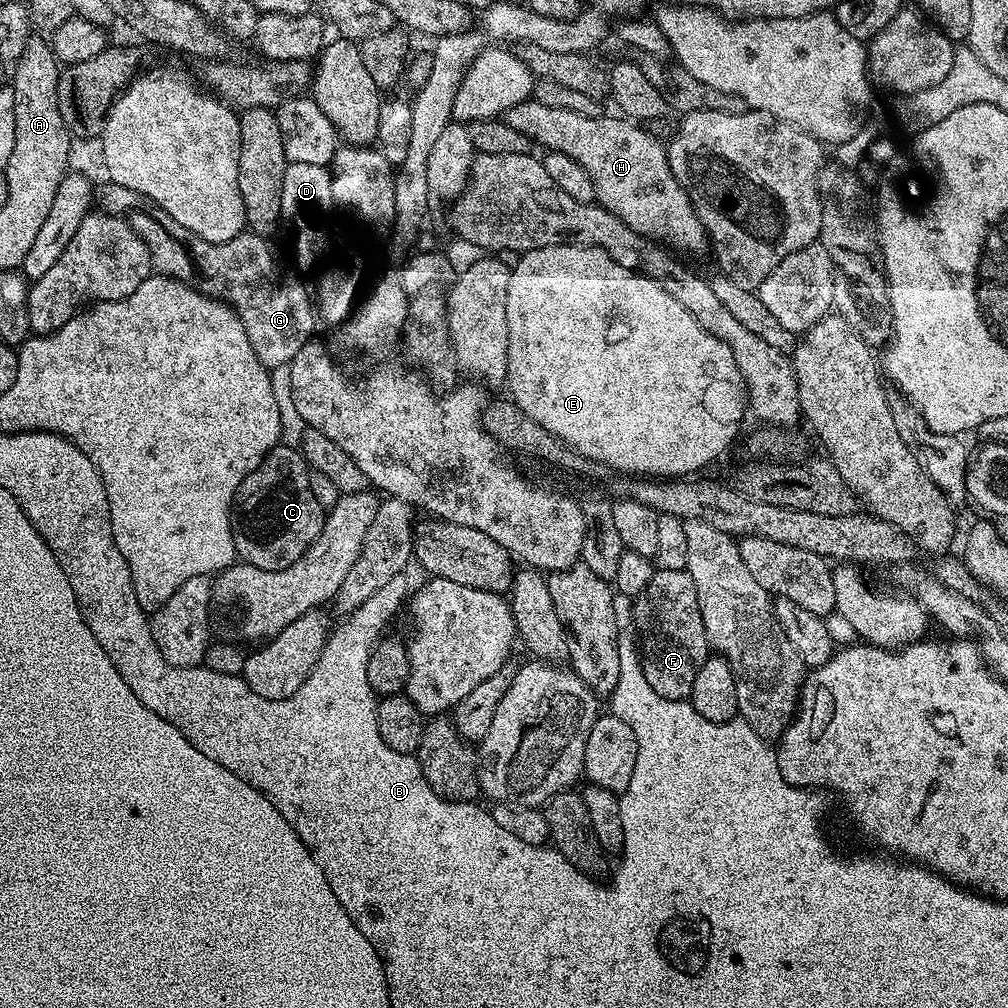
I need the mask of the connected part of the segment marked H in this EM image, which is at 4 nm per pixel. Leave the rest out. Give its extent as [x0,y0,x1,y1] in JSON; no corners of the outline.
[506,98,710,253]

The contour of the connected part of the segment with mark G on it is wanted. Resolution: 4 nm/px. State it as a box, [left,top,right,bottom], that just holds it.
[98,182,318,370]

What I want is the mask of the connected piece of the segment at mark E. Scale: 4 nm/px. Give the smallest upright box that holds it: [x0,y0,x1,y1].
[506,244,746,478]

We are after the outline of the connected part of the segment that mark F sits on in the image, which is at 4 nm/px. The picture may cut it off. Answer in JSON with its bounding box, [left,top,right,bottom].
[632,568,710,700]

